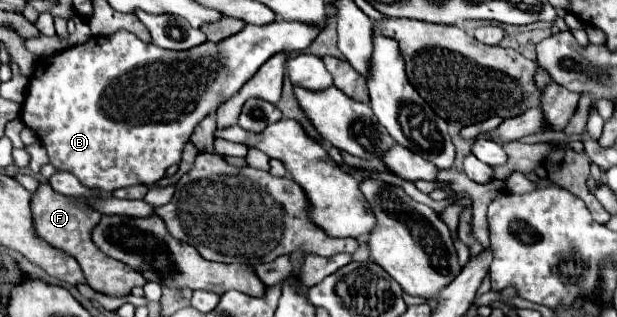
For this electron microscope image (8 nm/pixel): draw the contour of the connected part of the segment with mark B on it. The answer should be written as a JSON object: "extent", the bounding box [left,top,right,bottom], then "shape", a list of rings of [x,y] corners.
{"extent":[22,20,320,192],"shape":[[[276,20],[266,26],[246,24],[242,32],[222,42],[204,42],[184,52],[144,44],[138,36],[126,30],[104,38],[90,38],[86,44],[38,60],[22,104],[22,122],[32,128],[46,146],[50,164],[74,174],[88,188],[114,192],[134,184],[152,186],[164,178],[172,164],[180,164],[182,148],[190,140],[194,126],[216,110],[218,102],[222,104],[226,98],[234,96],[274,54],[306,50],[320,30],[320,26],[306,26],[306,22],[288,20]]]}

